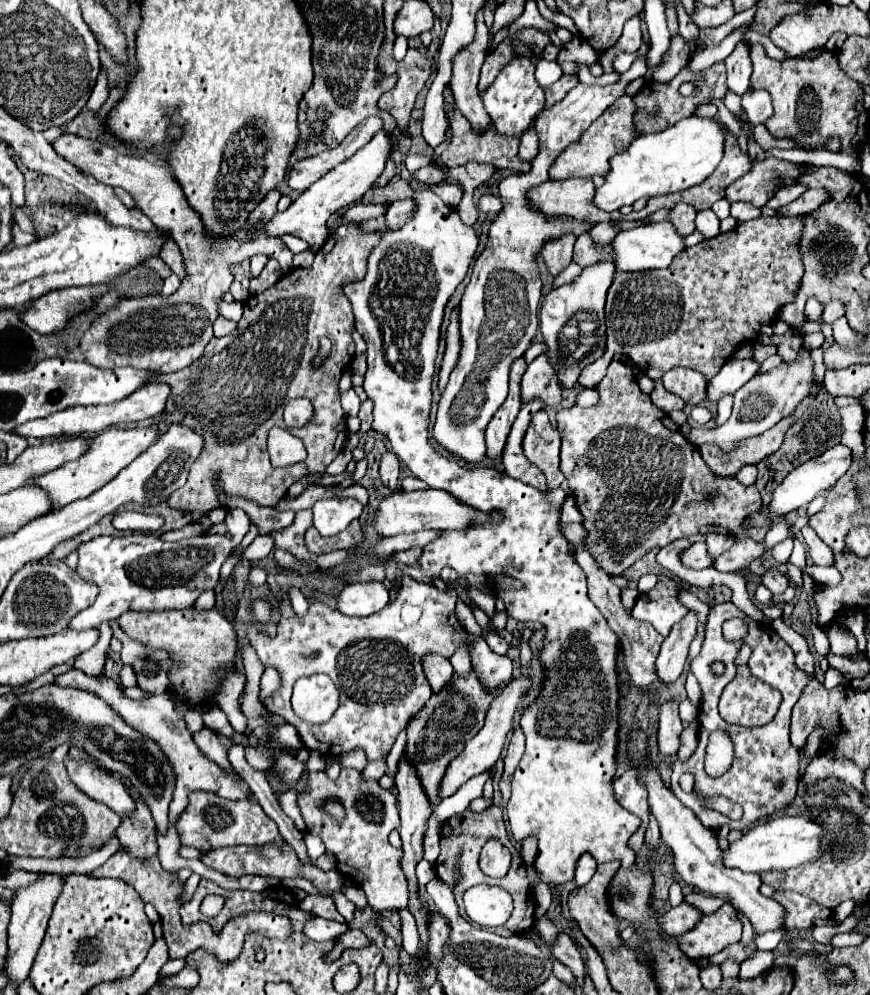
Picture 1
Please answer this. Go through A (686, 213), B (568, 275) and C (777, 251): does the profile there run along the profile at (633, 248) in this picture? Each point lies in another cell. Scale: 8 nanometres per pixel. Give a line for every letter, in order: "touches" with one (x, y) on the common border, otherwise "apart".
A: touches (675, 230)
B: apart
C: touches (651, 269)

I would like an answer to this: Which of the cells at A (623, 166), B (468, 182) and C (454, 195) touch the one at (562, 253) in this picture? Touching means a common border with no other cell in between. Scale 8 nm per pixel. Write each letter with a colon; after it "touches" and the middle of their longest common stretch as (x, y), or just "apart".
A: apart
B: apart
C: apart

